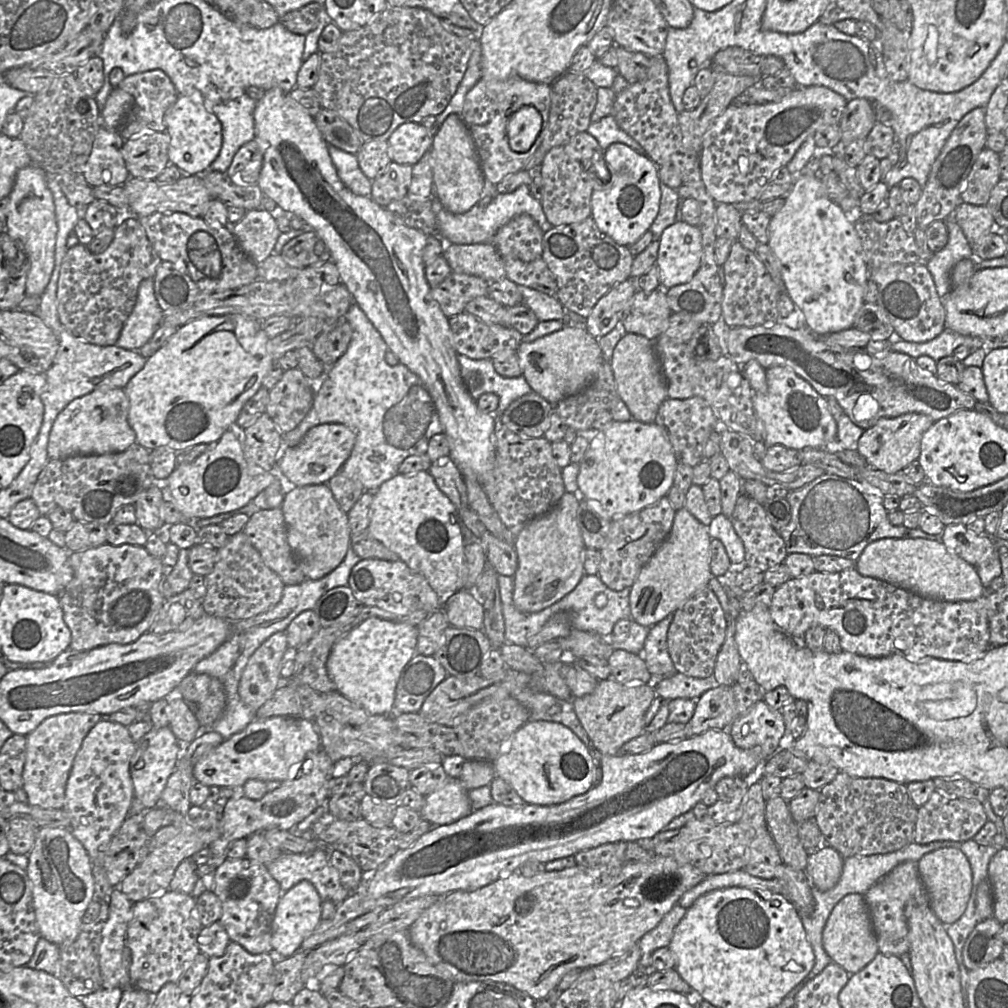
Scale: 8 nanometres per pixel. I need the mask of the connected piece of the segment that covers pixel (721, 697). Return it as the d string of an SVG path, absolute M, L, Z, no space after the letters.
M719 685L703 693L697 700L692 719L685 724L687 737L709 729L727 730L736 718L736 703L731 686Z

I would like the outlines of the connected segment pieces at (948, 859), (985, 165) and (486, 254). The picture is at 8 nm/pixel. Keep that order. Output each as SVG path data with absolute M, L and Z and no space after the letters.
M943 847L925 854L918 862L918 871L929 904L943 924L952 924L964 913L972 890L972 870L966 855L956 847Z
M984 148L978 155L968 175L961 194L962 202L986 206L990 194L1000 178L1000 156L989 148Z
M446 243L442 256L452 272L478 276L488 283L506 278L502 257L492 243Z

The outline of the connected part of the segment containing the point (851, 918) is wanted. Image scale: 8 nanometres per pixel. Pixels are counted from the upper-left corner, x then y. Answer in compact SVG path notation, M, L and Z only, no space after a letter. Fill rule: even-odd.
M847 894L835 905L824 926L822 943L831 961L840 965L849 974L860 971L874 959L879 950L863 895Z

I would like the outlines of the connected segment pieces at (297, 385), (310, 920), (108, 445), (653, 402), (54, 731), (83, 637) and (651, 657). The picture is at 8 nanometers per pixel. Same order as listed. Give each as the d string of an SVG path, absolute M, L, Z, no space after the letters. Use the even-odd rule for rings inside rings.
M297 367L284 371L280 380L270 389L266 413L281 433L284 434L296 428L312 408L315 393L310 381L311 379Z
M302 880L282 893L275 909L271 929L271 945L275 956L290 957L300 949L303 941L314 932L321 921L322 902L317 889L308 880Z
M99 389L72 400L57 416L49 435L49 459L72 455L121 453L136 442L128 423L130 403L124 389Z
M627 333L615 346L610 360L618 396L628 407L632 418L643 423L654 423L659 406L669 398L654 341L638 334Z
M62 713L46 718L26 736L23 789L30 805L44 809L63 809L66 784L74 759L89 731L102 718L102 715L93 713Z
M105 543L96 548L70 554L73 577L59 597L64 621L71 631L70 649L87 651L108 644L130 644L148 632L165 598L160 592L164 578L162 559L151 556L144 546Z
M670 613L654 624L649 629L644 643L642 657L652 676L652 683L669 678L676 673L667 644L667 633L672 620L673 613Z

